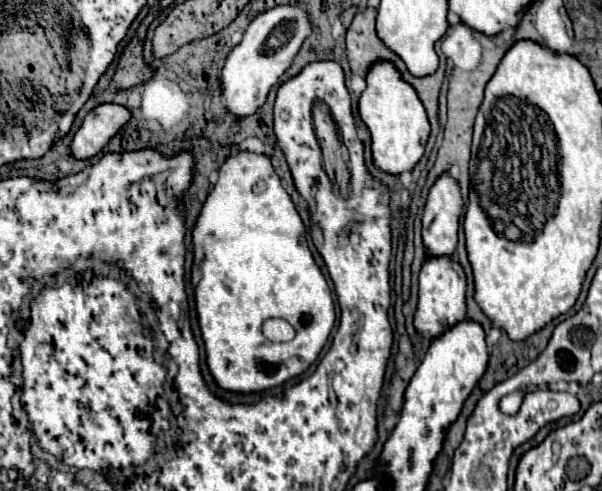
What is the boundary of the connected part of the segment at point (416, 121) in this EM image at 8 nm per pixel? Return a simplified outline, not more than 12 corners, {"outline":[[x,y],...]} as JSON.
{"outline":[[385,59],[367,69],[359,115],[375,165],[411,171],[429,119],[417,91]]}

